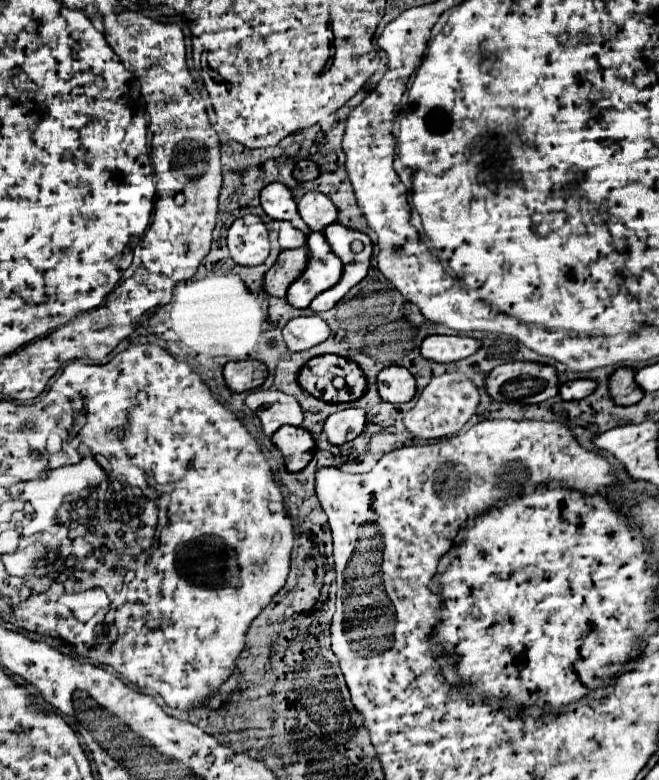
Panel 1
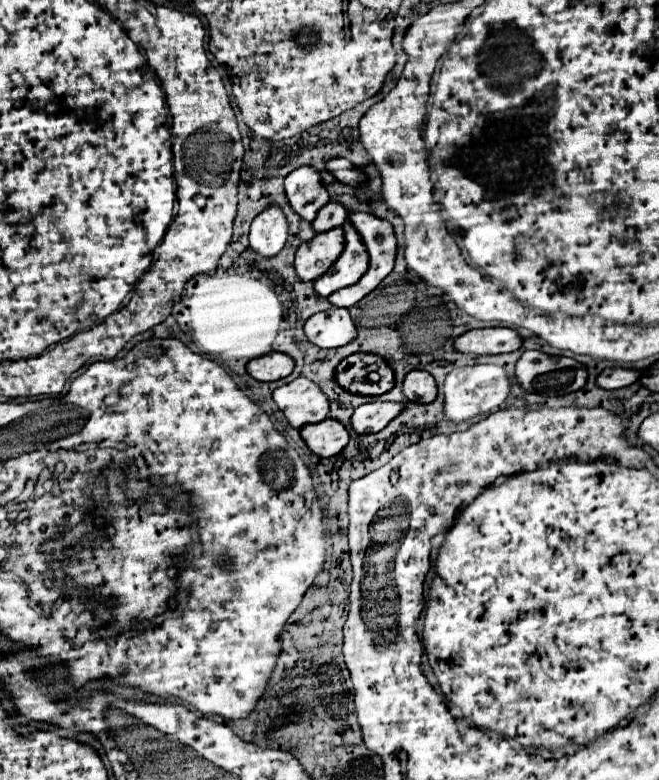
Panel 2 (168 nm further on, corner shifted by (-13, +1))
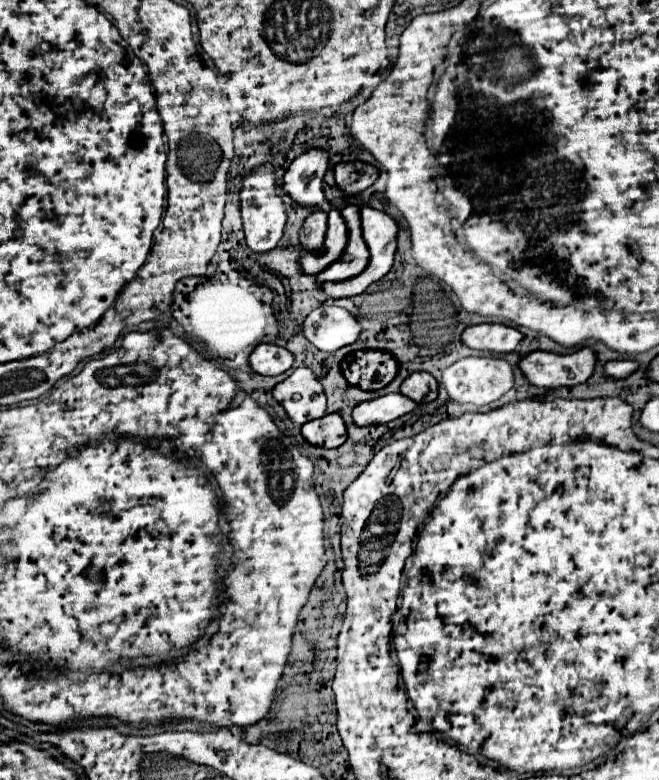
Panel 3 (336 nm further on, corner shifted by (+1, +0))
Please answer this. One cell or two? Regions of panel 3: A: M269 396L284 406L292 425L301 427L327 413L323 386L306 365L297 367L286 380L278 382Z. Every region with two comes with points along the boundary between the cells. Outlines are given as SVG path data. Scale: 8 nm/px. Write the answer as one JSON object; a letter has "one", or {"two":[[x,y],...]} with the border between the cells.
{"A":"one"}

